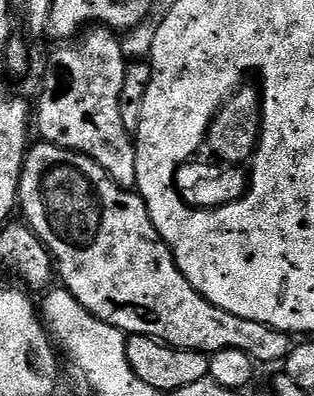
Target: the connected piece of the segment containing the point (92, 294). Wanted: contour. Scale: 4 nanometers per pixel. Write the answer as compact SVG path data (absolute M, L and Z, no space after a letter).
M40 140L37 143L37 146L35 143L28 153L24 155L24 167L20 173L18 206L21 211L24 209L23 221L31 226L32 231L40 237L42 244L52 255L55 273L58 278L64 281L61 282L63 289L69 290L74 296L74 300L78 300L78 304L82 304L82 308L86 308L86 312L90 312L95 318L110 324L114 328L123 330L125 335L141 334L142 336L150 336L151 338L157 338L160 342L165 342L167 346L173 346L179 350L196 350L199 354L211 356L222 349L238 349L252 358L252 361L256 364L261 364L261 362L283 363L287 359L288 353L292 351L294 345L293 335L282 332L278 328L270 328L266 324L258 324L258 320L246 320L242 316L234 316L234 312L226 312L222 308L210 304L210 300L206 300L190 285L184 273L176 267L176 262L172 259L172 251L169 250L165 242L160 241L160 234L154 228L154 224L150 220L150 212L146 208L144 201L140 199L139 193L132 190L123 190L97 162L92 158L87 158L84 154L67 150L61 146L55 146L53 142Z

